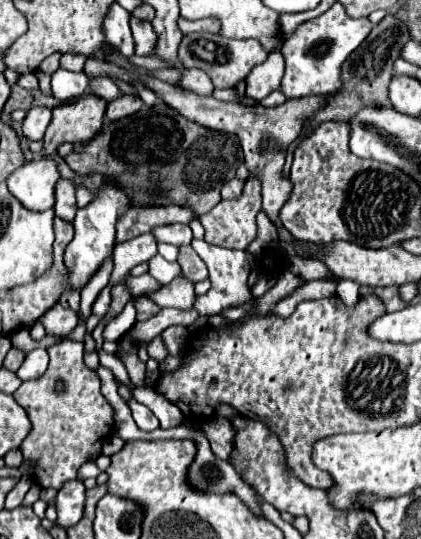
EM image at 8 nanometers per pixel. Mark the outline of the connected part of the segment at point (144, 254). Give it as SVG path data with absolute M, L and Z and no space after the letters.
M153 234L137 236L135 240L127 240L123 244L115 246L113 252L113 274L111 274L111 284L117 284L123 280L123 276L137 264L147 262L157 254L157 240Z

